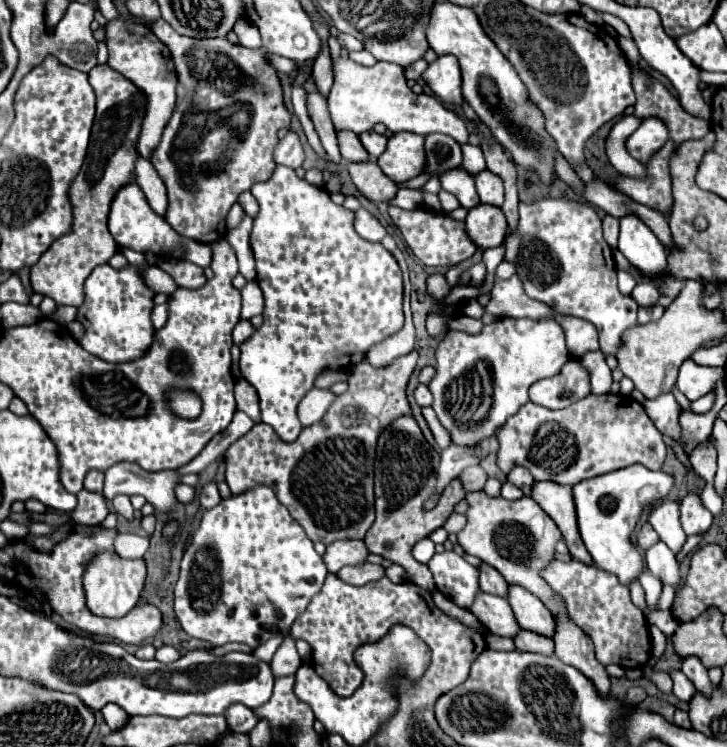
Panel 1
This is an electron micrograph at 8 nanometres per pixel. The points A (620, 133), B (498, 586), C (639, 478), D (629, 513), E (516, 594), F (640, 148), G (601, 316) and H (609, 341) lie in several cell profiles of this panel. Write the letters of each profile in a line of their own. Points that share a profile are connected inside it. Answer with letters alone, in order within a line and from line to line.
A
B
C D
E
F
G H

